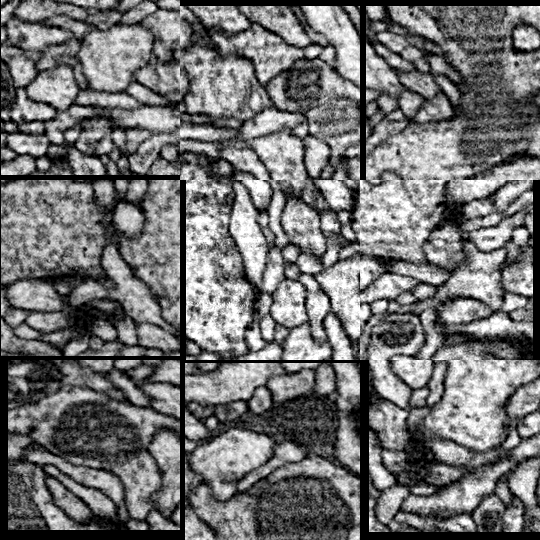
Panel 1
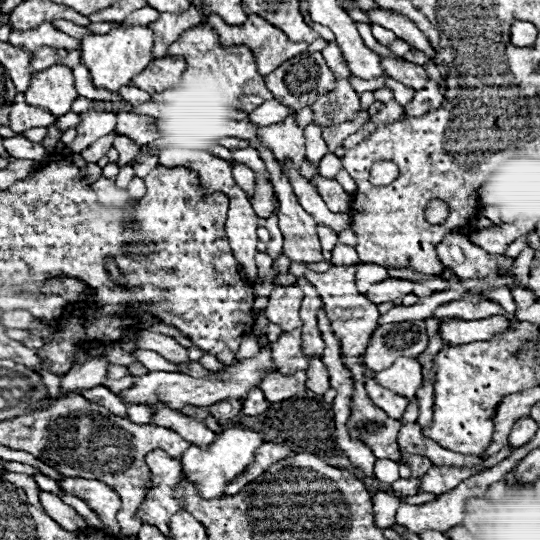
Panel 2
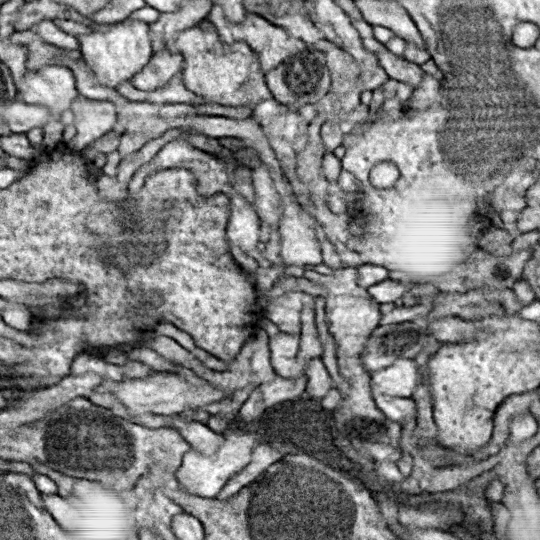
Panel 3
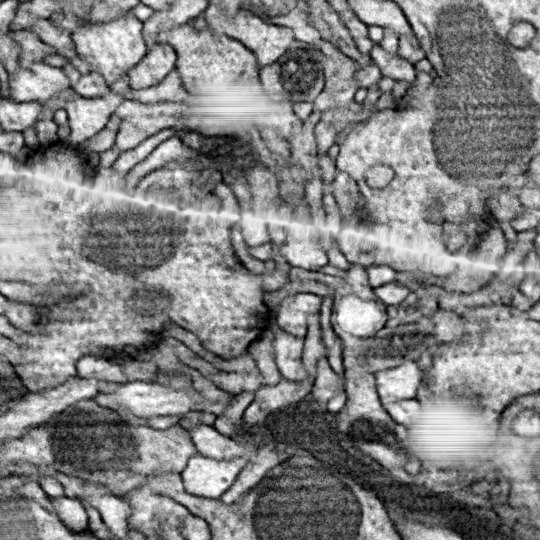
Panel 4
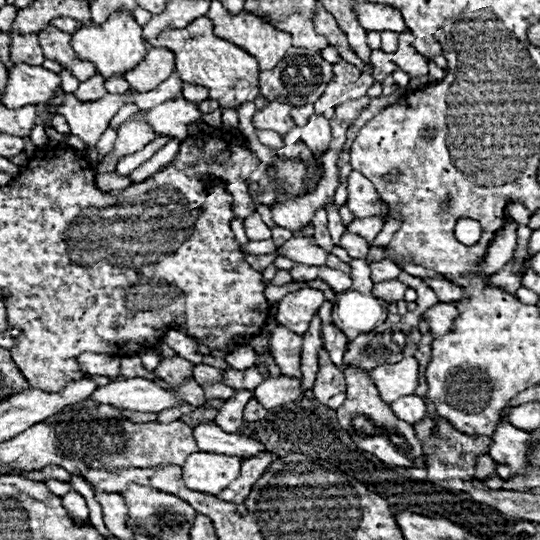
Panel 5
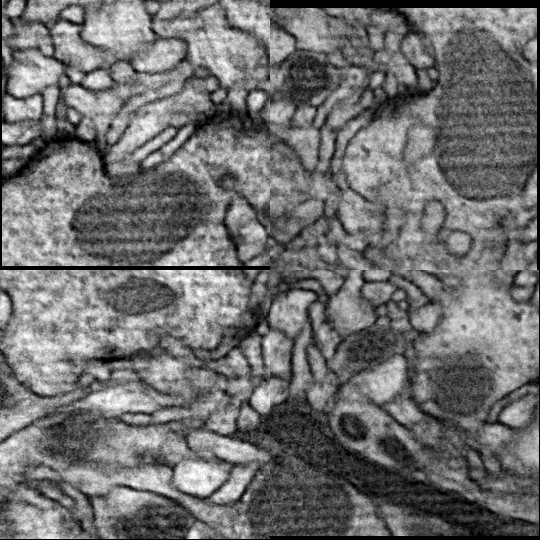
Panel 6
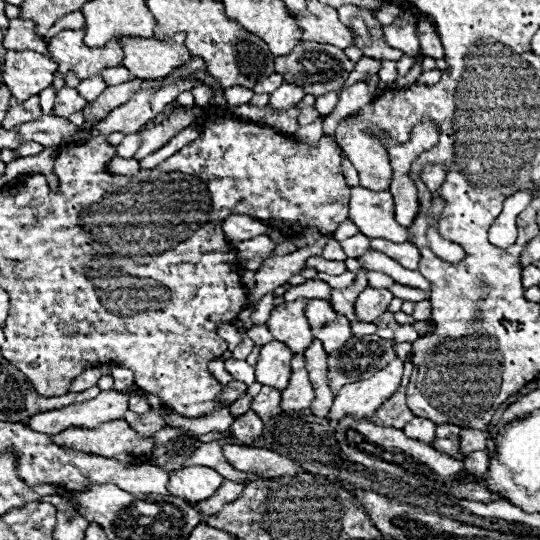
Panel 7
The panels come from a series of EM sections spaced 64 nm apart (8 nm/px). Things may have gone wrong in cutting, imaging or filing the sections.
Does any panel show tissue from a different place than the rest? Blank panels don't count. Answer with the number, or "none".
none

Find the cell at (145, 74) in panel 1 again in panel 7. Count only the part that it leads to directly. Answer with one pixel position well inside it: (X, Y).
(148, 58)

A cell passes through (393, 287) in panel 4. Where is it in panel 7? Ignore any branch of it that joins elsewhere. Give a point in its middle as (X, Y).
(374, 302)

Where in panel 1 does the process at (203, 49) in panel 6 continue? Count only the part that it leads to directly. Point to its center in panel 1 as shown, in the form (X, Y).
(220, 88)

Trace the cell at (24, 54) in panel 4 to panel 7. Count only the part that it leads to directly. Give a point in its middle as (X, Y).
(21, 37)

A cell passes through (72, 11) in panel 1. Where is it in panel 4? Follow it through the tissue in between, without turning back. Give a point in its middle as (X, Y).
(42, 7)

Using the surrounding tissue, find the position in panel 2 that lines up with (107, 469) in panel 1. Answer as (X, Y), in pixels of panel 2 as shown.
(100, 479)

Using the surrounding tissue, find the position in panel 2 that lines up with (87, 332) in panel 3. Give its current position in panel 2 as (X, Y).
(87, 332)

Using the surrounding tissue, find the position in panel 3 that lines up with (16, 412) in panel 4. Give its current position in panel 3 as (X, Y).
(10, 411)

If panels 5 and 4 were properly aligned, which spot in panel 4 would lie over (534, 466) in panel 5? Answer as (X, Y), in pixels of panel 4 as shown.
(533, 471)

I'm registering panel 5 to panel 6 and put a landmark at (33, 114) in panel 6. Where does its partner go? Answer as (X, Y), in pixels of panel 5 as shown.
(24, 123)

